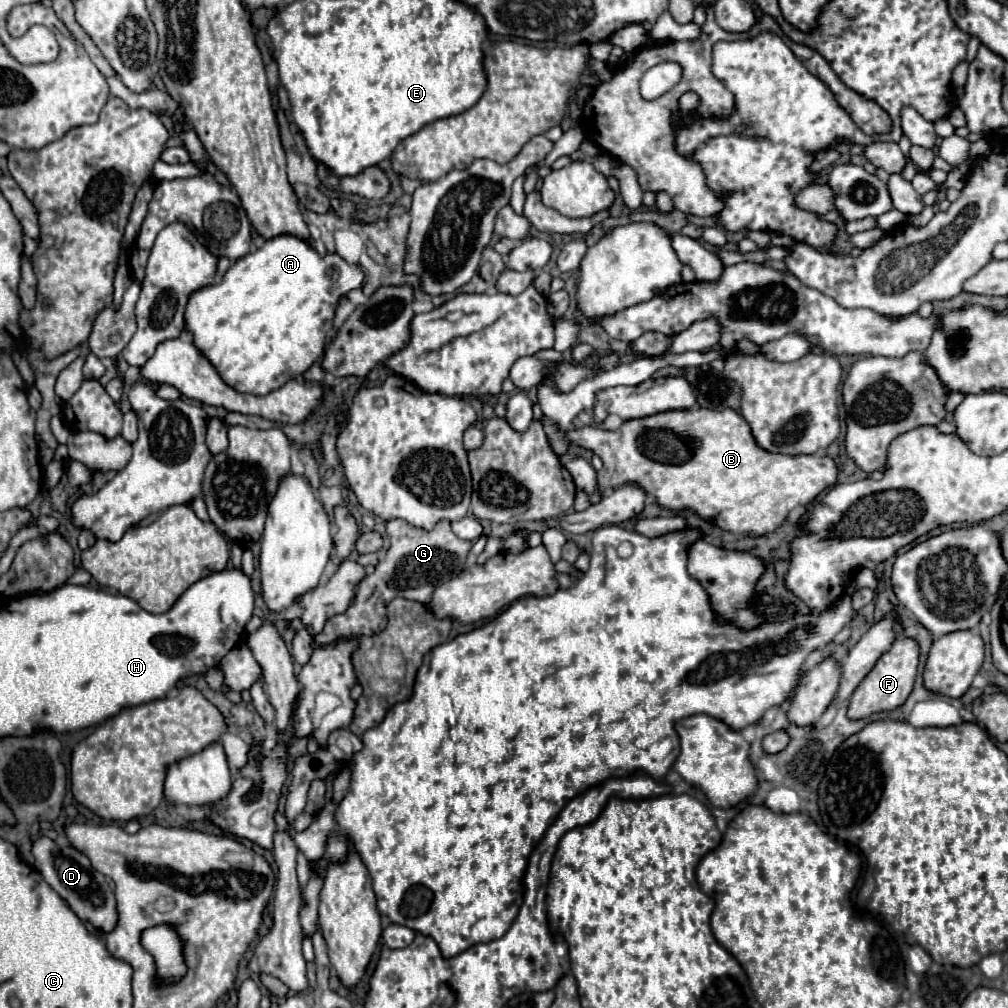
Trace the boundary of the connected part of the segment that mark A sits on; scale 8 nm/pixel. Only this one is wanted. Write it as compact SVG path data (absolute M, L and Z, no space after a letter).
M278 235L254 253L236 259L222 281L192 293L186 307L186 329L194 333L194 345L212 361L228 385L242 393L266 395L306 373L324 355L326 335L334 329L340 299L354 289L362 289L364 277L360 265L346 263L338 253L320 255L316 247L300 237Z

